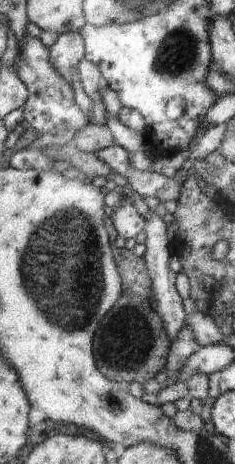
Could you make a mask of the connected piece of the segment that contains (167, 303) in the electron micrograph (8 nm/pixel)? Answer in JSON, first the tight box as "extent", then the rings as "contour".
{"extent":[143,211,188,341],"contour":[[[156,211],[148,221],[143,239],[147,245],[145,258],[148,261],[148,268],[154,283],[154,292],[156,293],[156,299],[158,299],[158,314],[164,319],[165,327],[173,341],[175,341],[188,325],[188,314],[185,311],[185,305],[183,305],[183,297],[177,289],[177,273],[171,269],[172,256],[169,253],[171,251],[169,249],[169,227]]]}

